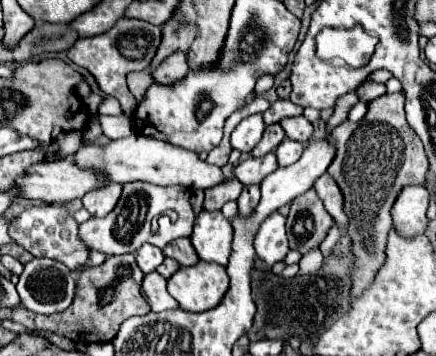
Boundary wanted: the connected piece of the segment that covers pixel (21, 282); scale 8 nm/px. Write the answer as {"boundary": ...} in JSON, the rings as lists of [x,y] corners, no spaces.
{"boundary":[[[32,257],[32,261],[24,263],[24,271],[20,273],[16,289],[26,309],[40,315],[52,315],[70,307],[70,303],[74,301],[76,283],[72,279],[72,271],[64,263],[48,259],[48,257]]]}

